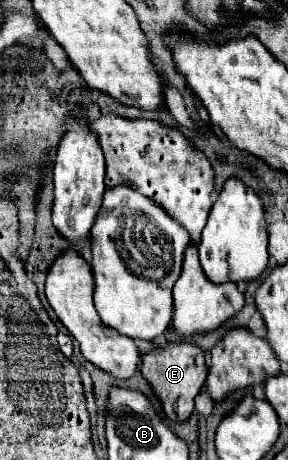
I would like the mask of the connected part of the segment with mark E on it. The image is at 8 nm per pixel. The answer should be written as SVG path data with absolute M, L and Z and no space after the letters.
M168 342L164 348L154 348L142 354L142 376L152 384L154 392L162 400L162 408L170 420L182 422L194 410L194 398L206 382L206 360L202 348L188 342Z

